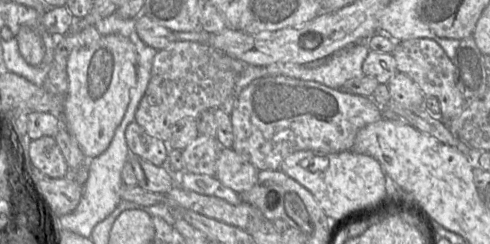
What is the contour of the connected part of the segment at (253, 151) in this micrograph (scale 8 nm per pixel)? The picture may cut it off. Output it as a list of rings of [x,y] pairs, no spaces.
[[[276,75],[257,78],[243,88],[230,118],[234,134],[232,148],[258,171],[264,171],[280,169],[283,160],[297,151],[331,154],[351,150],[357,133],[383,117],[380,106],[371,98],[333,89],[316,81]]]

